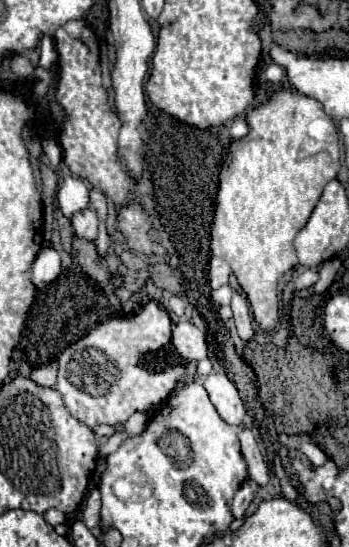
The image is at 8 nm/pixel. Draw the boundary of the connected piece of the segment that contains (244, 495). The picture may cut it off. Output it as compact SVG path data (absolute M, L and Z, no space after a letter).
M245 478L243 484L241 484L241 488L237 490L237 494L235 494L235 498L233 498L233 504L231 504L233 516L235 516L235 518L243 518L243 516L245 516L245 508L251 504L251 500L253 500L251 482L249 482L249 478Z

